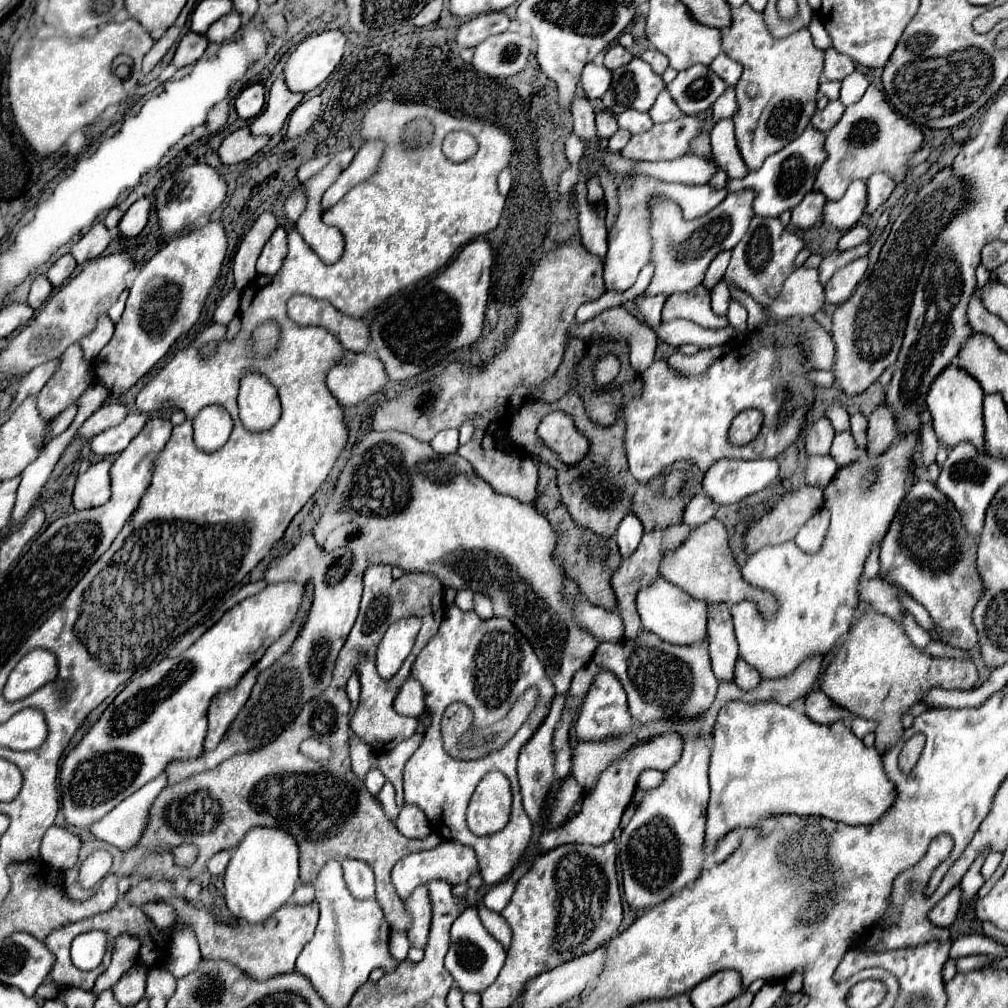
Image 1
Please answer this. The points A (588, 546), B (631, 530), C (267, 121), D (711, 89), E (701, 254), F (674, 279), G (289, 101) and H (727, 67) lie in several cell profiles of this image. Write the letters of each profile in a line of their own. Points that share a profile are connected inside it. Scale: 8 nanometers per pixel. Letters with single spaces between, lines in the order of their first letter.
A
B
C G
D
E F
H

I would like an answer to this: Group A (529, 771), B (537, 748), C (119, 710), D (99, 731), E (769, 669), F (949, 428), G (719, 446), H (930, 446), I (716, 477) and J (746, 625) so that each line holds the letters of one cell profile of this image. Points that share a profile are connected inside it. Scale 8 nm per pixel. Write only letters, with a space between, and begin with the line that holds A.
A B
C D
E J
F
G
H
I

